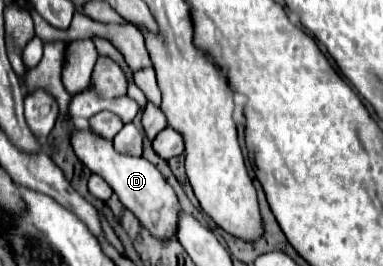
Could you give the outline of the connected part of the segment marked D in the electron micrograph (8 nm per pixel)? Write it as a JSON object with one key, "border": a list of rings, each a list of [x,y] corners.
{"border":[[[89,127],[81,129],[73,135],[71,139],[73,151],[77,153],[77,157],[83,161],[83,165],[103,177],[103,181],[107,181],[113,189],[113,193],[119,197],[119,201],[131,211],[135,213],[135,217],[139,219],[139,223],[153,233],[159,241],[171,241],[175,239],[175,229],[179,225],[179,201],[177,195],[173,191],[173,187],[163,179],[163,175],[143,157],[129,157],[129,155],[121,155],[113,149],[113,143],[107,139],[101,139],[99,135],[95,135]]]}

